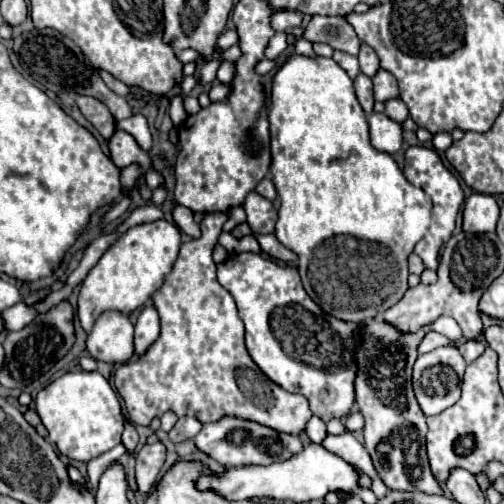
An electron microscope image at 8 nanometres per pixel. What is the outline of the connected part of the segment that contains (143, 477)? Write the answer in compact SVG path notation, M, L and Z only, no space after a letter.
M162 442L146 444L136 454L136 482L142 494L148 494L150 488L156 484L164 458L166 458L166 448Z

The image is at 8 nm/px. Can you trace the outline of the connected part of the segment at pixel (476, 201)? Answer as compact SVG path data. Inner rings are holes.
M474 192L464 202L464 232L494 232L498 220L498 204L490 194Z

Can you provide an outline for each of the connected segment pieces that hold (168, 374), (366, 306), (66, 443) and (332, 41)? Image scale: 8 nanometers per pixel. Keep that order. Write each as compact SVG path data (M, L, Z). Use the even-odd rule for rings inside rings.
M206 214L204 220L208 220L208 226L202 224L202 236L198 240L188 240L180 246L180 254L172 270L164 278L162 286L152 294L152 302L160 314L162 324L158 340L146 350L144 356L138 356L136 362L128 360L114 370L114 386L126 404L128 418L134 424L150 426L152 418L162 418L164 412L172 410L176 416L194 416L202 424L218 422L224 416L236 416L244 420L254 420L278 432L300 434L308 418L312 416L308 400L300 394L290 394L282 390L278 384L268 380L268 376L258 366L254 370L254 360L250 358L244 346L244 324L238 316L236 302L232 294L224 290L216 280L216 264L212 260L212 250L226 222L226 214Z
M300 54L288 56L288 60L278 68L278 72L274 74L274 78L270 82L268 120L270 120L270 150L272 150L270 174L272 174L272 182L276 186L276 192L280 199L278 222L276 222L276 232L274 234L276 234L276 238L282 245L298 254L298 258L300 258L300 278L302 278L304 290L326 314L332 314L334 318L340 318L344 322L364 322L368 318L374 318L378 312L388 310L408 290L408 262L406 260L408 260L410 252L414 250L416 242L428 230L430 214L432 214L430 198L404 178L402 170L398 168L398 164L394 162L394 158L390 154L378 152L370 144L366 114L364 114L364 110L360 108L360 104L356 100L352 80L332 58L324 58L324 56L310 58L310 56L300 56Z
M78 370L60 376L38 392L36 412L48 428L48 438L72 460L88 462L120 444L124 430L120 400L100 372Z
M312 16L310 24L304 28L304 38L310 42L324 42L352 56L356 56L360 48L354 28L342 16Z

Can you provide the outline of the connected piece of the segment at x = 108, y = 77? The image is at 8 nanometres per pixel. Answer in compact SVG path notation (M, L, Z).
M98 70L98 74L100 74L100 78L106 82L106 86L108 86L112 92L116 92L116 94L120 94L120 96L126 96L126 94L128 94L128 86L126 86L124 82L116 80L112 74L108 74L108 72L104 72L104 70Z

